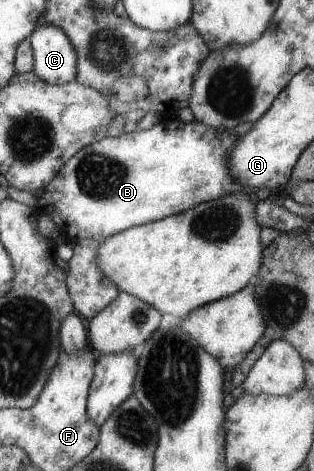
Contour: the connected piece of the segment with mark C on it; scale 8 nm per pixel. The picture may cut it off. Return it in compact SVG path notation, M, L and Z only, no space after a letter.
M38 25L29 39L34 57L33 72L48 84L60 86L75 81L78 55L61 28Z

